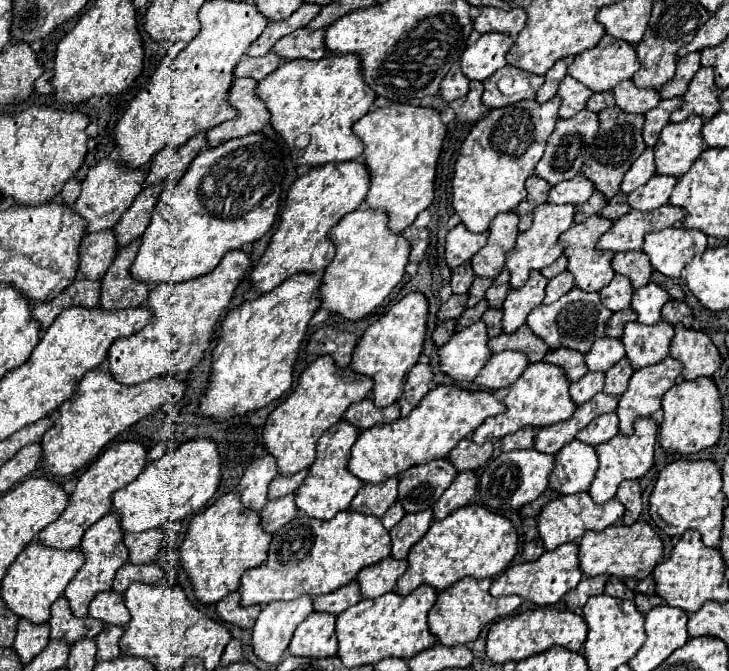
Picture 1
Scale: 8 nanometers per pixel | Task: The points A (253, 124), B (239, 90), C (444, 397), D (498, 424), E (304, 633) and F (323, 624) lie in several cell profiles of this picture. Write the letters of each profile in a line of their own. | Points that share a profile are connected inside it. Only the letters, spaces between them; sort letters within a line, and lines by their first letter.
A B
C
D
E F

